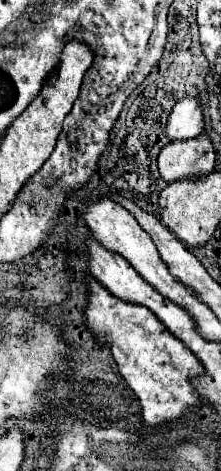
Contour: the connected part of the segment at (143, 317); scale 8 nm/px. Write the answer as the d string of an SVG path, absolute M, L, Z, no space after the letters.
M87 277L87 287L87 325L97 337L107 339L111 345L111 353L121 375L141 401L145 423L157 425L171 421L197 407L199 395L189 383L193 375L201 375L201 363L197 363L197 357L183 343L177 343L177 339L169 335L169 331L153 317L149 309L133 303L121 303L121 299L109 295L109 291L105 291L93 277Z

